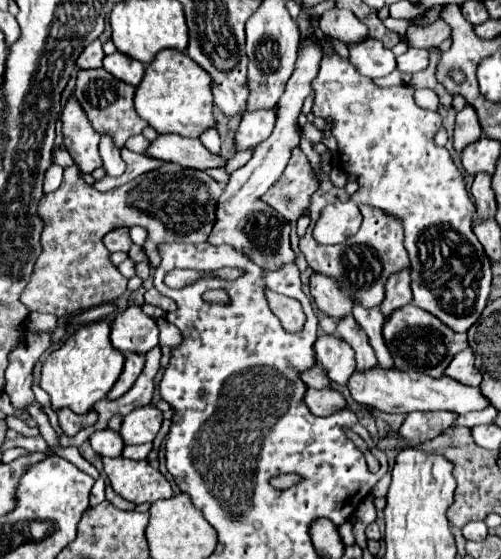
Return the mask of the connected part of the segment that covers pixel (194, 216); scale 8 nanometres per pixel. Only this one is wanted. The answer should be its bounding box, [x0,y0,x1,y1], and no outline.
[23,163,223,317]

